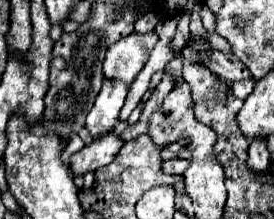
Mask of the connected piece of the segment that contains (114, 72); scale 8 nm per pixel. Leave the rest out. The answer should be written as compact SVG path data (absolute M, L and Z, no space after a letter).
M133 32L121 38L119 42L111 44L103 62L105 80L119 80L131 86L139 70L145 66L157 38L159 36L155 32L147 32L147 34Z

